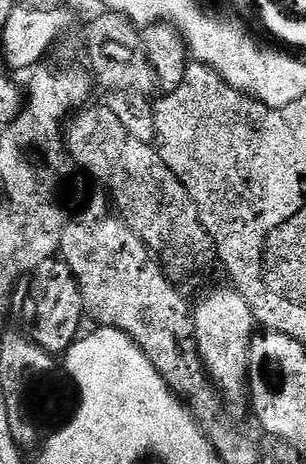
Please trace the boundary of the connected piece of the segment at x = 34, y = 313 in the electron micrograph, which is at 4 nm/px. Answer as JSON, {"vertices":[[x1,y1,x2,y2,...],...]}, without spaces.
{"vertices":[[54,260,48,268,42,268,33,275,34,283,30,286,30,299,26,302,26,322,30,325,29,333,35,342,53,356,65,355,70,346,79,337,78,325,84,319,84,307,82,305,82,289,78,287,78,278,65,262]]}

